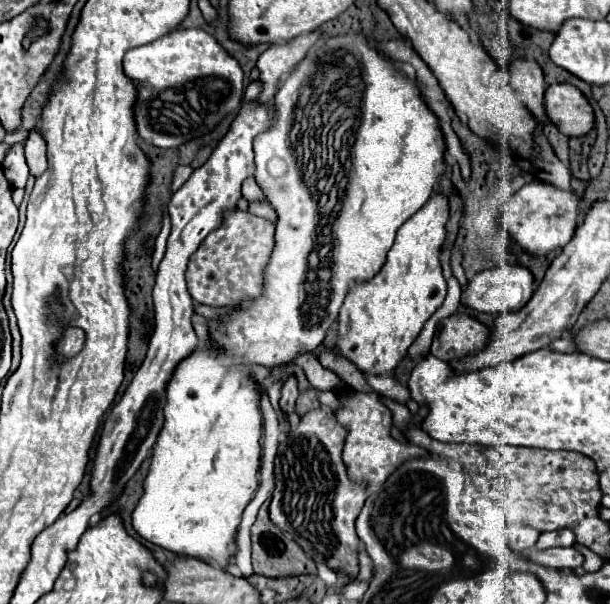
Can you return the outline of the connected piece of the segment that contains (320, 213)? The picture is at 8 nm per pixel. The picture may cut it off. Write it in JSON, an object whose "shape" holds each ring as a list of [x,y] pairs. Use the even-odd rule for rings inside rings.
{"shape":[[[342,35],[342,37],[332,37],[328,39],[318,51],[316,55],[308,55],[304,57],[296,71],[282,83],[282,87],[278,89],[278,95],[274,97],[274,105],[278,111],[278,119],[274,123],[272,129],[268,129],[266,133],[260,133],[254,139],[254,153],[256,153],[256,181],[258,185],[264,189],[268,201],[272,203],[272,207],[278,213],[278,221],[276,221],[276,247],[272,251],[272,259],[268,263],[266,269],[266,287],[262,297],[258,297],[256,301],[242,301],[238,303],[238,311],[232,313],[226,321],[222,321],[218,325],[218,331],[222,335],[216,335],[216,331],[212,331],[212,351],[194,351],[190,357],[186,357],[174,371],[174,377],[168,383],[166,389],[166,407],[164,407],[164,427],[158,435],[158,441],[154,445],[152,451],[152,463],[150,463],[150,471],[144,479],[144,495],[138,501],[134,513],[132,513],[132,525],[134,529],[150,543],[160,545],[168,551],[174,551],[178,555],[190,555],[190,557],[198,557],[202,561],[212,561],[214,565],[218,565],[220,569],[226,569],[226,565],[230,563],[230,559],[234,557],[234,551],[230,549],[230,543],[234,541],[234,533],[240,525],[240,517],[244,507],[250,503],[250,499],[254,497],[254,491],[258,489],[258,465],[260,465],[260,437],[262,437],[262,413],[258,407],[260,395],[256,391],[256,377],[252,373],[254,365],[262,365],[262,367],[276,367],[282,363],[292,361],[298,353],[302,351],[314,351],[326,331],[330,329],[330,325],[334,323],[334,319],[338,317],[338,309],[350,289],[352,281],[366,281],[370,277],[374,277],[374,273],[378,273],[386,261],[386,253],[390,251],[396,231],[398,227],[414,215],[414,211],[418,211],[430,197],[434,183],[436,183],[436,163],[440,161],[440,157],[444,155],[444,145],[438,143],[440,137],[440,125],[438,119],[434,117],[434,113],[426,107],[426,103],[420,97],[422,87],[416,79],[410,79],[408,75],[404,75],[402,71],[394,69],[394,65],[382,57],[372,45],[368,45],[362,37],[358,35]],[[324,227],[330,227],[330,235],[324,235]]]}

